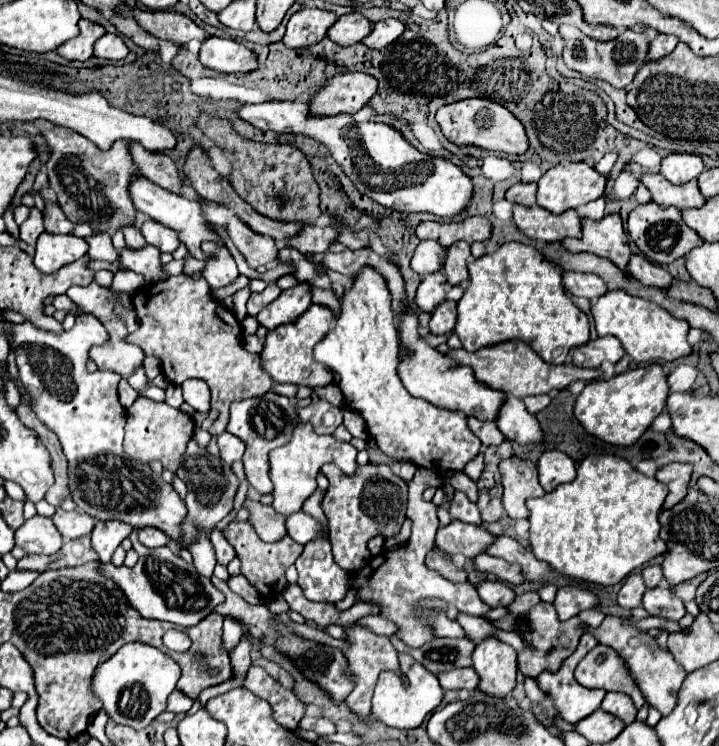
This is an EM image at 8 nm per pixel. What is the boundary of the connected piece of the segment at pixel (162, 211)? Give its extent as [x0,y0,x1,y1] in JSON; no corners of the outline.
[130,176,224,260]

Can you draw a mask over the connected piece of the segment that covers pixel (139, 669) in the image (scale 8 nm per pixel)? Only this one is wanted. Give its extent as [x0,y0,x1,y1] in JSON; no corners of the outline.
[94,642,180,730]

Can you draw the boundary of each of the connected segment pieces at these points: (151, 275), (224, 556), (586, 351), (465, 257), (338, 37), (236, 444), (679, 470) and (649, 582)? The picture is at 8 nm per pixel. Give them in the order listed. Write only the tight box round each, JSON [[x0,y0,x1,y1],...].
[[120,246,168,284],[210,530,236,566],[568,336,624,368],[444,242,470,286],[328,12,372,46],[218,432,244,464],[656,464,692,508],[642,566,662,588]]

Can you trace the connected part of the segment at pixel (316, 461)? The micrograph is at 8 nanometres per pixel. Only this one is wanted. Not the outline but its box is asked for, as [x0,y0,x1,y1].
[270,422,358,516]

